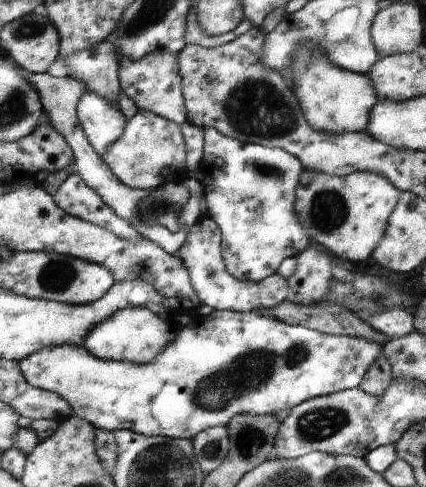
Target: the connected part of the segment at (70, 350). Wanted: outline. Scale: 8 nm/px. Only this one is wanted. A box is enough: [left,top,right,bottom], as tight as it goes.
[22,310,381,440]

